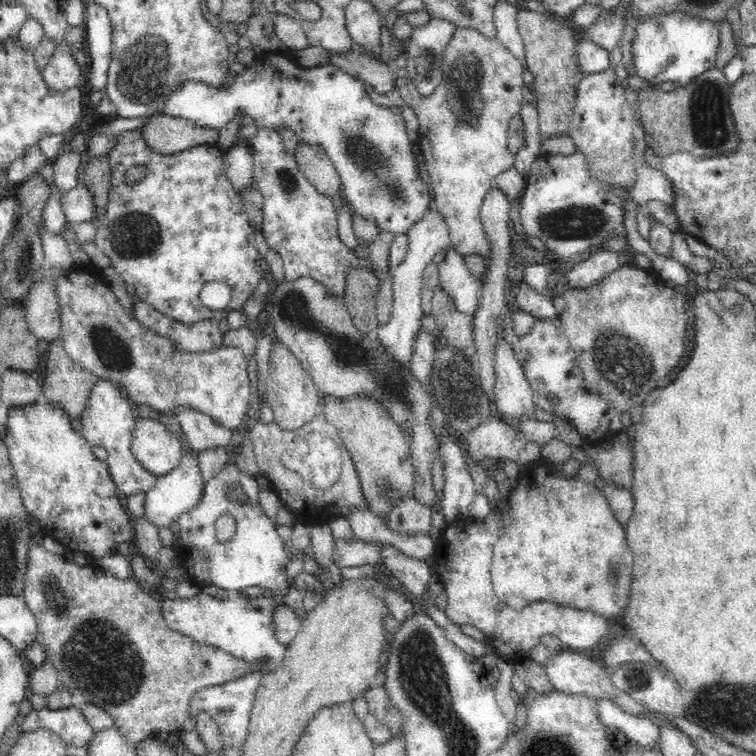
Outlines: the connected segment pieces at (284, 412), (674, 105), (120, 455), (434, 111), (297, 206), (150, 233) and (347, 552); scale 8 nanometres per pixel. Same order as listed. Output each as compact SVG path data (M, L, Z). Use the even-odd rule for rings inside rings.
M276 342L271 347L266 379L267 401L274 413L274 422L281 429L297 429L310 422L321 411L322 396L315 387L313 378L307 373L301 362L284 343Z
M712 67L692 82L684 86L677 85L672 91L656 88L640 91L640 123L643 125L647 146L652 147L658 156L692 153L696 158L704 158L737 152L741 142L730 108L730 89L723 70Z
M99 378L92 387L85 409L78 417L82 428L78 429L77 433L83 436L90 446L103 446L106 449L108 459L105 463L116 485L116 492L122 499L130 494L148 492L156 484L158 476L146 470L132 453L130 444L132 430L136 426L136 417L132 415L132 406L127 395L122 393L120 385Z
M456 28L452 38L449 40L446 48L443 52L443 62L442 62L442 76L440 84L429 94L422 95L422 98L418 96L412 96L412 93L408 92L406 88L400 88L397 91L402 94L402 99L410 108L413 108L419 123L418 130L418 147L420 148L421 154L424 155L426 159L426 171L429 172L430 176L430 189L432 190L433 200L432 208L436 209L440 213L440 217L448 225L450 230L450 241L451 246L463 257L470 254L478 254L488 260L490 253L492 252L492 247L488 243L488 236L484 231L484 225L481 221L481 207L485 198L485 195L495 187L496 178L506 170L511 170L514 166L515 154L510 153L508 150L508 126L510 120L514 116L518 115L520 109L522 108L523 98L522 98L522 88L524 88L524 79L522 79L522 72L524 72L525 63L523 60L516 58L497 38L486 38L479 30L472 30L471 28Z
M260 128L256 135L251 138L249 147L253 156L253 181L254 186L263 197L263 236L270 246L269 249L276 251L282 257L284 276L283 282L292 282L296 278L314 278L326 287L330 294L343 296L345 291L345 274L350 269L362 268L371 270L371 262L367 259L357 259L354 251L348 249L340 242L338 235L338 213L333 200L326 197L308 182L301 174L299 165L294 155L284 148L282 137L271 128Z
M140 129L121 132L117 138L117 144L107 153L110 164L109 170L111 173L109 200L104 219L98 220L97 234L95 235L94 243L96 243L98 249L104 253L104 256L108 256L108 258L110 258L111 266L114 266L116 272L118 272L118 274L123 278L125 284L132 284L132 286L136 288L135 296L142 302L148 302L152 308L168 317L170 321L193 325L196 322L212 319L220 321L234 310L242 312L244 304L246 304L250 295L252 293L256 293L256 285L263 274L262 264L260 263L261 258L255 244L255 235L257 232L254 230L249 217L244 211L240 194L234 190L230 181L226 179L222 154L223 149L221 149L217 144L195 146L176 154L159 153L150 148L149 143L142 136ZM138 166L144 166L144 168L146 168L146 174L144 174L142 182L138 182L138 184L131 186L131 184L127 182L128 170ZM210 281L224 281L226 284L230 285L230 303L222 311L212 311L210 308L204 307L200 300L199 294L200 290L202 290L202 286Z
M334 537L334 556L337 564L343 567L357 567L366 564L380 562L380 552L383 544L371 541L346 541L343 538Z

